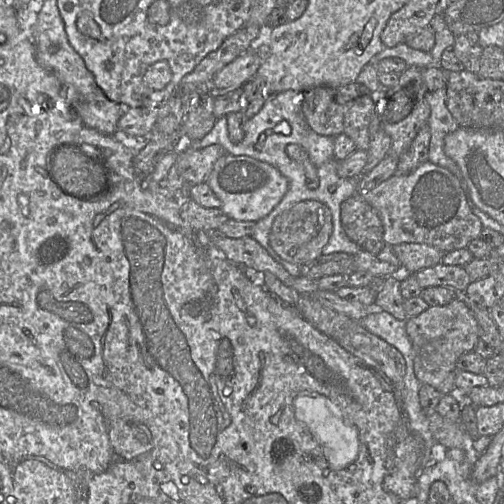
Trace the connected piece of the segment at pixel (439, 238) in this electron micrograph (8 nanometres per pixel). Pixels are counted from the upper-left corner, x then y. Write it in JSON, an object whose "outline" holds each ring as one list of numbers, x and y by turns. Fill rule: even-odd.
{"outline":[[428,160,407,175,394,174,362,197,380,217,383,240,388,245,423,243,450,252,466,248,483,229,479,218,471,212,457,177]]}

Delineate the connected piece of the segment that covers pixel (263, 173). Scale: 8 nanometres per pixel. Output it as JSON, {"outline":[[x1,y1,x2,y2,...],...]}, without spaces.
{"outline":[[224,154,215,162,206,183,221,201,220,209,229,219,254,222,267,216,282,200,289,187,288,180,272,165,249,156,231,154]]}

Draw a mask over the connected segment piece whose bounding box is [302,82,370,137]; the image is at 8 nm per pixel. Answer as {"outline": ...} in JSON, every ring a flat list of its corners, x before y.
{"outline":[[357,82,338,87,316,87,304,92,302,111,315,133,336,137,343,133,347,108,363,95,370,95,370,92]]}

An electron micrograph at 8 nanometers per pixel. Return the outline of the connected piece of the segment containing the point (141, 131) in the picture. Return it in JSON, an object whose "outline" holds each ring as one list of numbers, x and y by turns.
{"outline":[[156,107,129,108,119,119,117,131,123,132,134,138,146,138,154,130,154,125,159,116]]}

